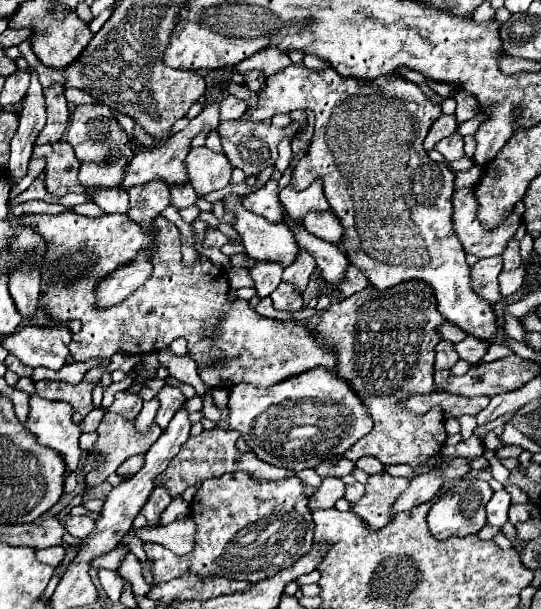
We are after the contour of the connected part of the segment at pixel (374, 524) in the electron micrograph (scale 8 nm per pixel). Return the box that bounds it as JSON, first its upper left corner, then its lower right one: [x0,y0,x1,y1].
[352,473,410,531]

